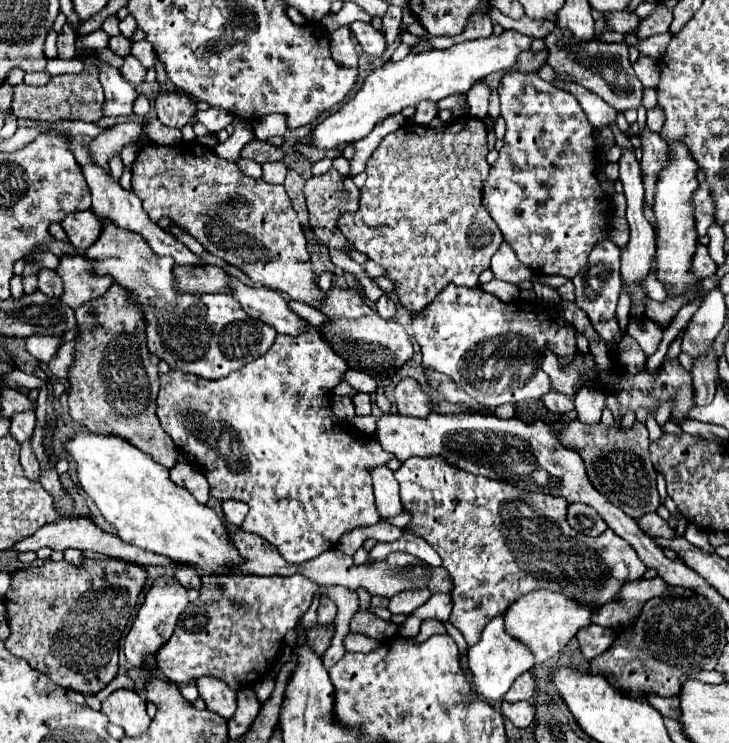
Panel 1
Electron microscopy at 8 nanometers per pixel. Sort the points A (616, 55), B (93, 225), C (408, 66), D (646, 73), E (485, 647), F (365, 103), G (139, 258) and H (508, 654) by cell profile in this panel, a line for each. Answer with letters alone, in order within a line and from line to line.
A
B
C F
D
E H
G

